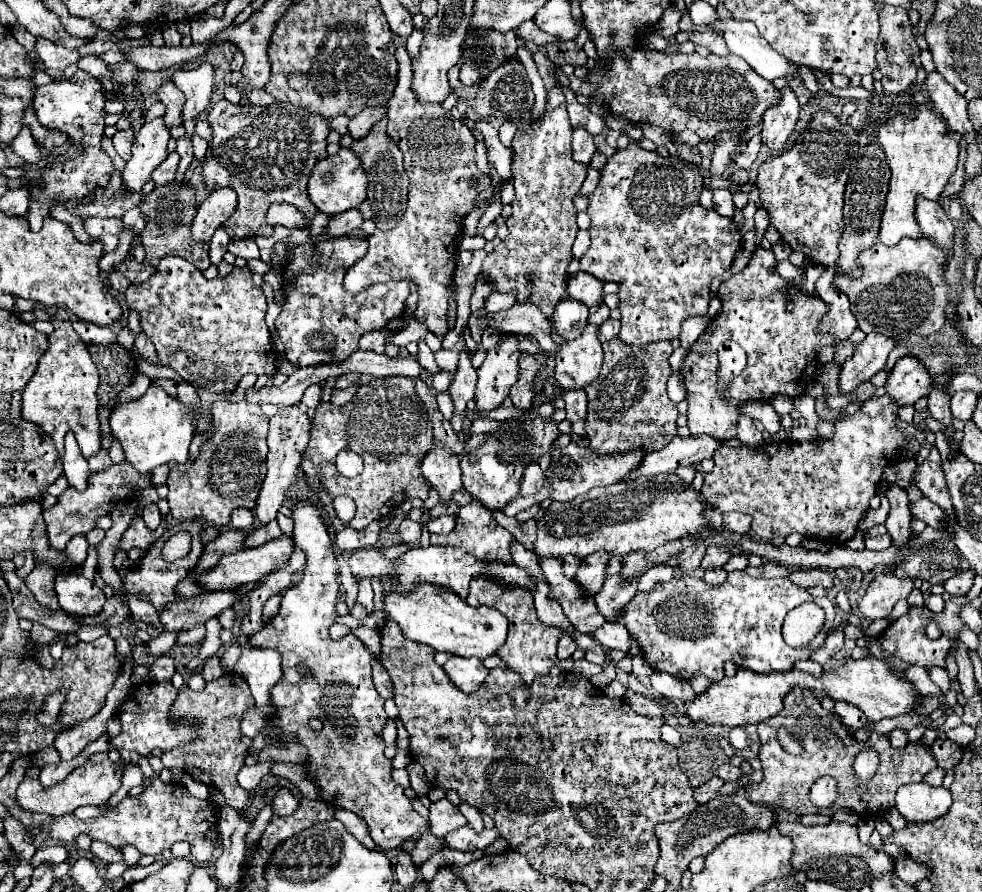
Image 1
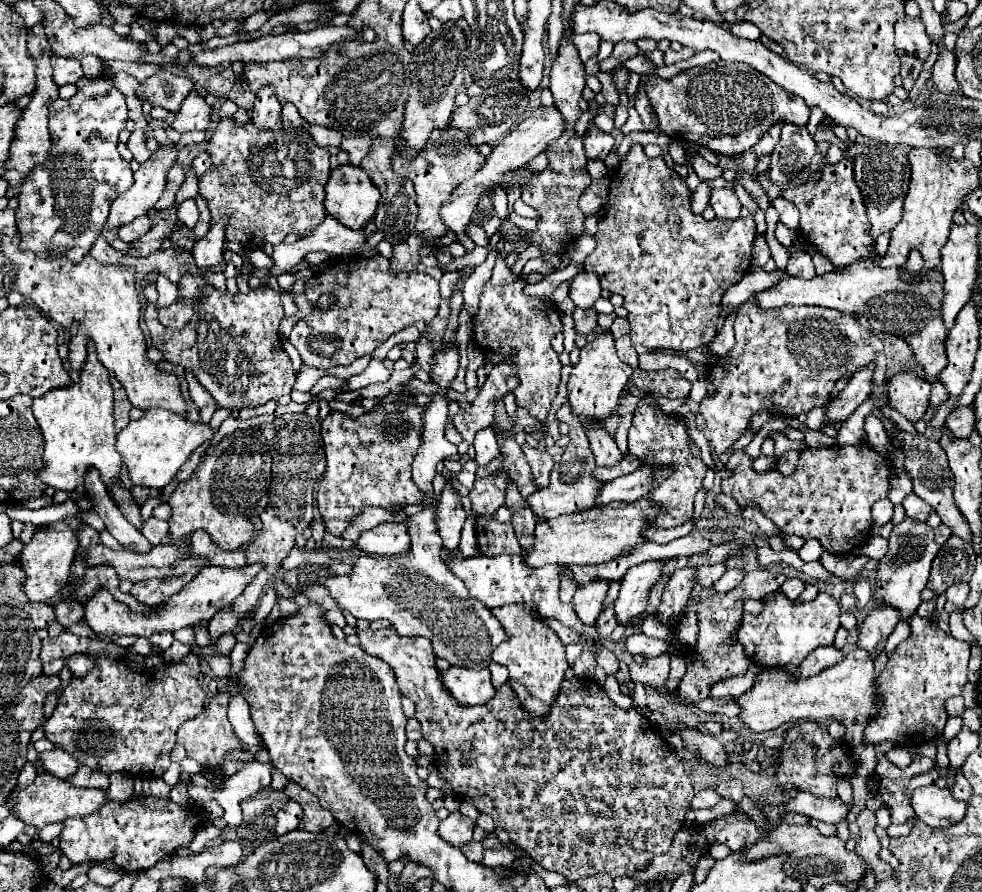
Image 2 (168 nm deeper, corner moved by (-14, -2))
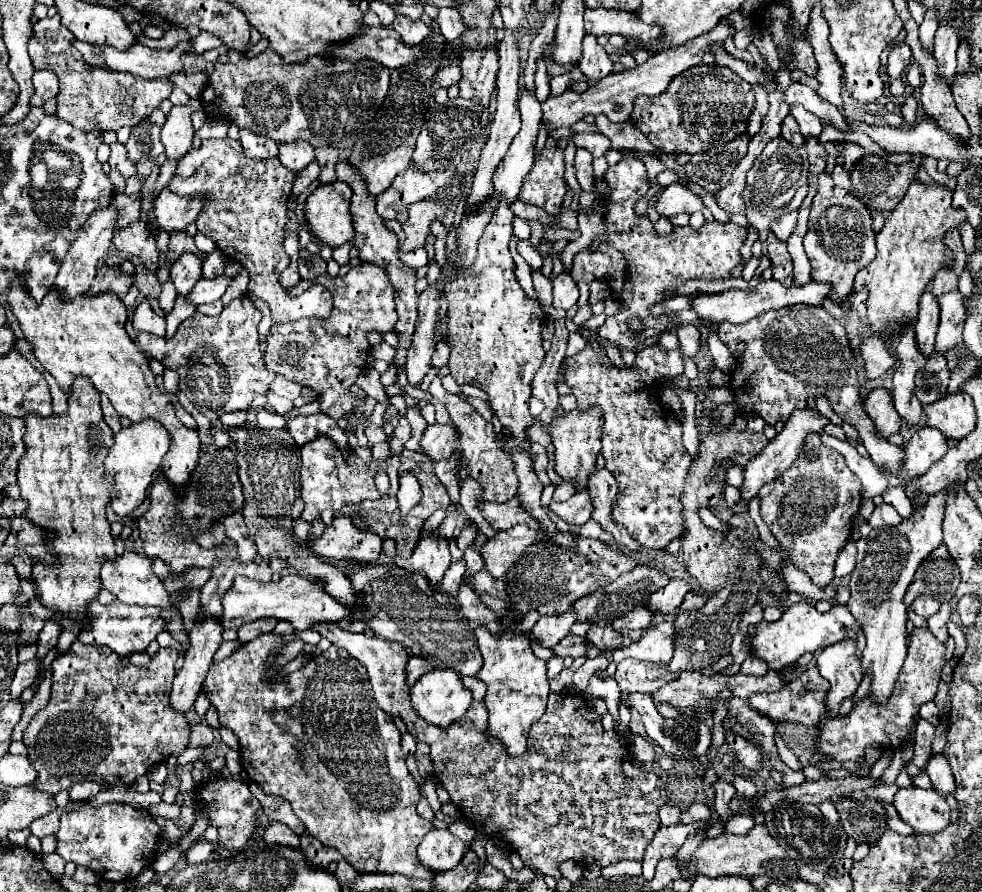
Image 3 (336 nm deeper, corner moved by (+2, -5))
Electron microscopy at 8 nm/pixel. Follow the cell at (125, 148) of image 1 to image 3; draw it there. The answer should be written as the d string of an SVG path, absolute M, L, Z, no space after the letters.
M114 143L114 145L112 145L112 155L110 155L110 159L108 159L108 165L110 165L112 169L116 169L124 179L136 175L136 165L128 159L126 147L124 147L122 143Z

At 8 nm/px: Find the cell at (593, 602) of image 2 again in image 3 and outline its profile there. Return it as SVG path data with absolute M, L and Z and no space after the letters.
M566 611L562 615L546 615L540 617L538 623L530 631L530 639L538 641L542 647L554 647L562 637L568 635L570 627L574 625L576 615L572 611Z

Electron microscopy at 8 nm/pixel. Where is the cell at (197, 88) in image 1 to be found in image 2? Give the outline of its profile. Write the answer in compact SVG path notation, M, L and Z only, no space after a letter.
M194 88L186 100L182 102L180 112L174 118L174 128L178 132L188 132L188 130L206 130L210 122L210 106L206 104L206 98L198 94Z

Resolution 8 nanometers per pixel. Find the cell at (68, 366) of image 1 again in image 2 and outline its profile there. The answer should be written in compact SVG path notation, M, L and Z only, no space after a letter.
M88 346L88 362L80 370L78 384L70 384L60 390L50 390L48 394L34 398L32 410L40 424L46 448L44 448L44 468L40 470L40 480L54 490L72 492L76 486L84 484L84 472L96 468L110 488L120 474L122 456L116 452L116 430L112 416L112 388L108 380L108 370L100 366L96 350Z

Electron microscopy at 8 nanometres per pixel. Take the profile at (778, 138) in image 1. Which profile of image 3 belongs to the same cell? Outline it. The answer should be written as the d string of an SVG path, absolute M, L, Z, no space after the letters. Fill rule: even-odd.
M781 136L776 137L768 143L768 149L764 157L756 157L754 167L746 175L746 187L744 187L744 205L754 211L762 209L782 209L788 205L788 201L794 197L796 189L806 185L808 175L807 152L803 147L794 147ZM784 155L784 157L780 157Z

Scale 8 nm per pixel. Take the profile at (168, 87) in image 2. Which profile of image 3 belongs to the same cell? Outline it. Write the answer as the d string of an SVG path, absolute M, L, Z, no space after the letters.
M34 35L28 41L28 51L34 69L48 69L58 75L60 91L56 97L56 115L78 127L80 131L118 131L120 127L134 127L142 119L146 119L164 99L168 99L172 91L170 79L148 81L132 77L130 73L112 71L108 67L92 67L74 47L58 55L46 53L44 47L34 39Z

